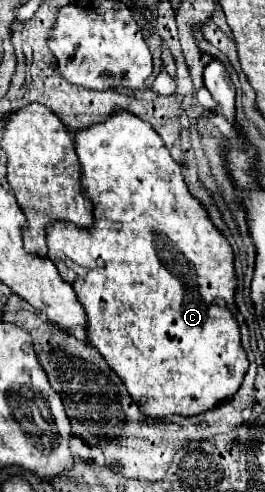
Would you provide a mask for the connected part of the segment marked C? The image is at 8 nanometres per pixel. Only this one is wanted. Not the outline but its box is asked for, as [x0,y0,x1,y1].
[48,112,248,418]

